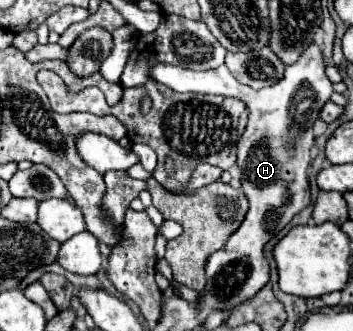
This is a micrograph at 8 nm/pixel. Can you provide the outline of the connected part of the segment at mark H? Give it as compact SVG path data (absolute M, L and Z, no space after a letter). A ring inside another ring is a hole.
M310 44L306 48L306 54L302 54L302 58L294 64L294 66L286 66L284 70L284 78L276 84L272 84L270 88L262 88L262 90L254 90L246 84L240 84L236 78L230 76L228 68L222 64L220 68L214 70L206 70L206 72L192 72L180 66L156 66L154 68L154 80L158 80L160 84L176 90L176 92L196 92L196 94L224 94L230 98L238 98L242 102L246 102L248 108L248 124L244 128L244 134L238 140L238 168L242 170L242 190L250 202L248 214L244 218L244 222L240 224L240 228L228 238L228 242L224 244L222 250L216 250L208 256L206 260L206 288L200 292L198 302L194 302L194 306L202 312L208 314L212 310L230 310L230 308L238 308L240 304L244 304L248 298L252 298L260 288L264 288L268 284L270 278L270 266L264 260L262 248L264 244L278 234L302 208L306 208L310 204L310 190L308 190L308 178L306 178L306 170L310 164L310 148L314 144L314 134L312 134L312 124L318 118L320 108L324 106L324 102L330 98L332 94L332 82L326 78L324 74L324 58L322 52L318 50L316 44Z

